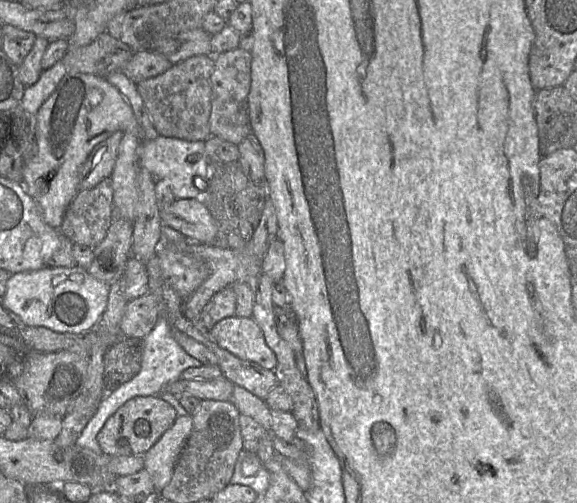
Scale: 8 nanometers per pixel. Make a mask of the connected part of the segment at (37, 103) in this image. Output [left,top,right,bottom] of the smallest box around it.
[21,60,66,117]

